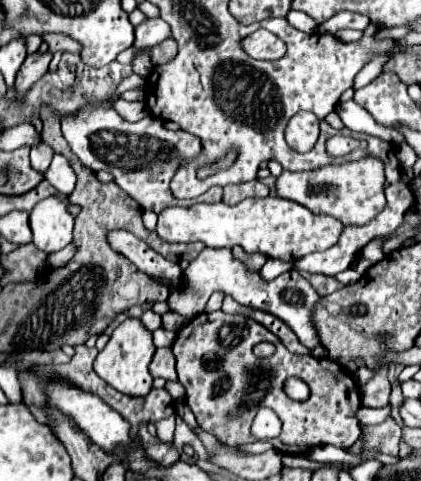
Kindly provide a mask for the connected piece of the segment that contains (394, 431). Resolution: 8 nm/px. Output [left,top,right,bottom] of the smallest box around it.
[366,417,402,457]

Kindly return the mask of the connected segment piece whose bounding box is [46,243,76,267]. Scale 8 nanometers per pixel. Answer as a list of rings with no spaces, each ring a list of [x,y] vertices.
[[[70,243],[70,245],[66,245],[62,251],[56,251],[56,253],[52,253],[52,255],[48,255],[48,259],[46,259],[46,265],[50,267],[62,267],[62,265],[66,265],[70,259],[72,259],[72,255],[76,253],[76,247]]]

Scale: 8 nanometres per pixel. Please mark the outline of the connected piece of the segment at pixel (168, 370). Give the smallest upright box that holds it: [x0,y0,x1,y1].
[150,349,176,381]

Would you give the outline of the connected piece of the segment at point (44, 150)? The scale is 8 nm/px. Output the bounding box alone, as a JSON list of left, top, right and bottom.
[30,143,54,173]

